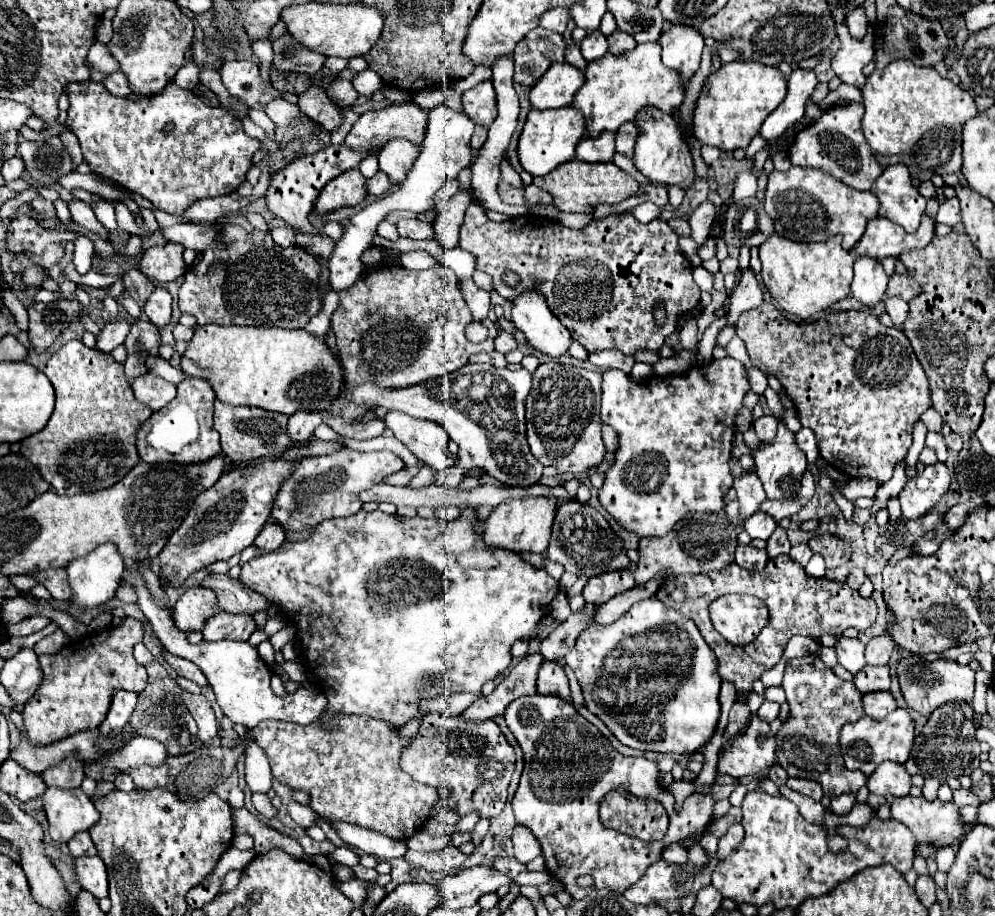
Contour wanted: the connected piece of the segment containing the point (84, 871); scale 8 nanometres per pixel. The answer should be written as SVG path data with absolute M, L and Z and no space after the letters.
M82 856L76 860L76 874L84 890L92 892L96 898L108 896L108 874L106 866L98 856Z

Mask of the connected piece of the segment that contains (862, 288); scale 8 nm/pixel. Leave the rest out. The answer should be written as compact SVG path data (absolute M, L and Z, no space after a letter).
M868 256L856 258L854 262L854 280L852 280L852 296L864 306L876 306L884 300L888 276L878 260L870 260Z

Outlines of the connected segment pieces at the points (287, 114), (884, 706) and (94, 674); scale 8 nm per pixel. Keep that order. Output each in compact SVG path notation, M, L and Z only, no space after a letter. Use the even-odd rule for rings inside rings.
M274 100L274 102L270 102L264 108L264 112L268 114L268 117L274 124L286 126L286 124L290 124L300 114L300 108L296 104L286 102L286 100Z
M868 692L864 694L864 712L870 718L884 718L896 710L896 700L890 692Z
M122 618L120 626L112 626L96 636L70 642L52 656L40 656L44 680L22 710L22 736L34 746L46 746L76 732L98 728L106 718L114 690L142 692L146 686L146 668L140 666L132 654L132 648L142 642L142 638L142 622L134 618Z

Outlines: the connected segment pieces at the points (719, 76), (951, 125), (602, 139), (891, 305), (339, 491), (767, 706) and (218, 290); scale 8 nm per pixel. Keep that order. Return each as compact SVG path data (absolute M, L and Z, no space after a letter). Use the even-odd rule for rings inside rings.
M734 60L712 72L702 86L700 98L696 100L694 114L694 136L700 144L716 146L724 152L746 148L758 134L762 122L774 112L786 98L788 80L778 68L764 66L752 60Z
M896 60L866 78L862 102L866 106L862 134L882 168L904 164L916 180L930 180L934 174L944 176L960 170L962 126L978 114L970 92L942 78L934 68L918 68L910 60Z
M604 132L596 140L582 138L576 148L576 158L582 162L612 162L614 154L616 154L616 148L614 148L612 132Z
M886 298L884 304L886 304L886 312L890 314L894 326L900 328L908 316L908 302L902 298Z
M342 446L340 450L324 456L302 458L294 464L292 474L282 482L276 494L272 514L268 522L278 522L288 534L302 532L302 528L314 528L322 520L356 514L362 508L358 494L374 484L382 484L386 476L404 468L404 462L394 452L358 452Z
M766 700L766 702L758 708L756 716L758 716L762 722L772 722L772 720L778 716L778 712L780 712L780 704Z
M234 224L224 226L222 240L226 248L206 250L200 262L188 266L178 294L180 310L196 316L198 326L236 324L296 330L320 312L320 264L306 250L298 246L280 250L268 232L250 234Z

